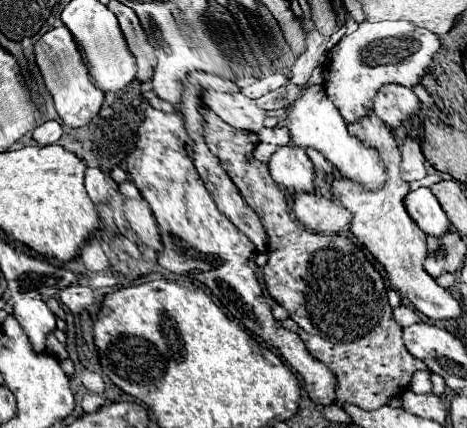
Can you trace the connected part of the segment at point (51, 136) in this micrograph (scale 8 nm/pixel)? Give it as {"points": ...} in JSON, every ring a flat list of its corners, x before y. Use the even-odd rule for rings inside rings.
{"points":[[47,121,43,125,39,125,35,131,33,131,33,139,39,143,39,145,53,145,59,141,63,129,57,121]]}

